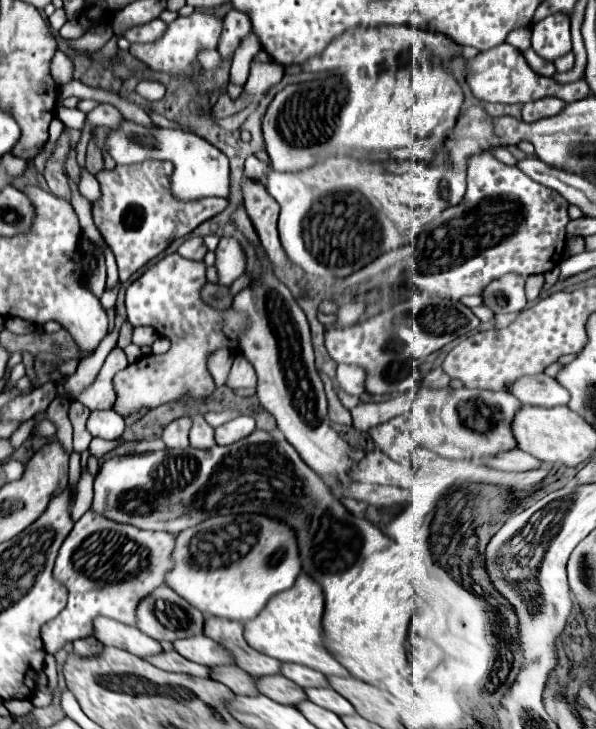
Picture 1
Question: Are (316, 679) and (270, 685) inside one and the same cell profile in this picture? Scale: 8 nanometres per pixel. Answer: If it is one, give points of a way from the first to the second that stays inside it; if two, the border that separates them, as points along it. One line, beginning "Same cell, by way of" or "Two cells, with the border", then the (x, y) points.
Two cells, with the border (280, 673), (285, 678), (289, 678), (289, 680), (295, 682), (296, 685), (299, 685), (301, 686), (301, 688), (305, 689)

